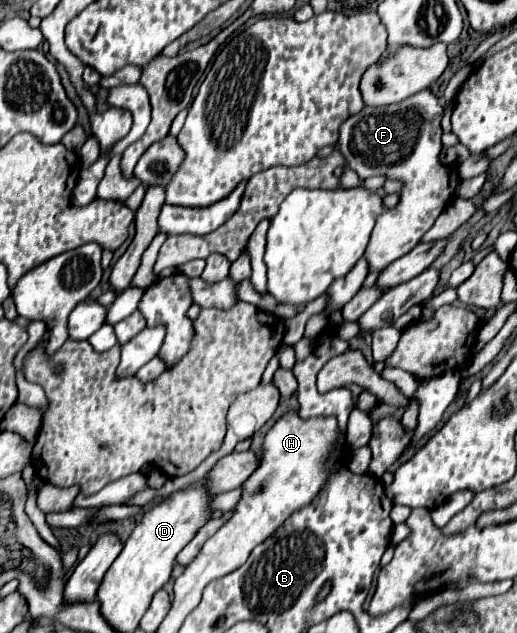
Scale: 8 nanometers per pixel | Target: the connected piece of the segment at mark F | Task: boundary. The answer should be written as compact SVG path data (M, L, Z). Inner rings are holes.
M424 90L398 104L380 106L380 108L364 106L358 114L350 116L340 126L340 140L338 140L340 150L346 158L346 164L360 178L386 176L386 180L402 182L398 204L392 210L384 212L374 226L374 232L366 250L366 260L370 264L371 273L366 277L362 288L375 285L380 274L376 270L384 270L396 258L408 254L420 242L422 236L424 236L422 242L448 238L476 210L470 200L462 200L462 198L454 200L454 192L460 184L458 164L446 166L440 162L442 112L444 108L438 102L438 98L430 90Z

